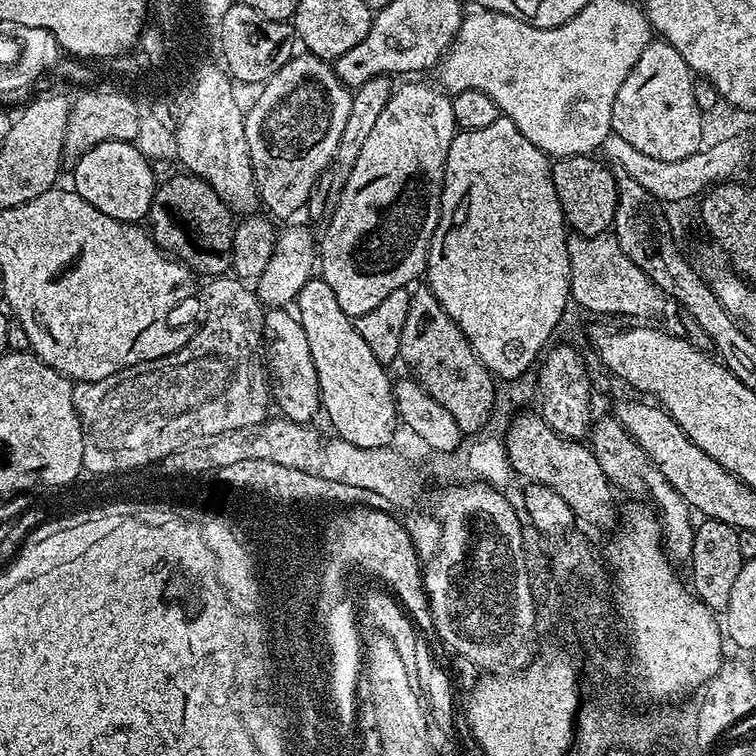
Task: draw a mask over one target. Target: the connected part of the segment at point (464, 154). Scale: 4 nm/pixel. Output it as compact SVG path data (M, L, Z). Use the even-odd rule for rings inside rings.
M500 115L497 120L490 122L490 126L484 127L483 130L470 130L469 132L465 132L463 130L457 131L455 138L450 142L450 154L446 154L444 189L442 190L442 198L440 199L440 217L438 218L438 226L434 230L434 238L430 242L430 250L428 251L426 287L428 287L434 296L438 298L438 302L442 302L442 310L446 310L446 314L450 314L450 318L454 318L454 322L458 322L458 326L462 330L462 334L466 334L466 338L470 342L470 346L474 350L474 354L478 354L478 358L488 367L488 371L492 373L493 377L499 378L500 380L513 379L514 377L522 374L524 371L531 369L533 365L537 363L538 357L541 355L541 353L545 351L546 345L553 339L555 327L558 326L559 319L562 318L563 306L566 305L566 300L570 296L569 280L571 278L571 266L570 254L567 252L568 238L569 233L566 231L564 215L562 214L562 206L558 202L558 194L554 190L550 158L545 152L538 150L538 146L534 146L534 142L530 142L530 138L526 138L526 134L521 133L518 130L518 126L514 126L514 122L510 122L510 118L508 116Z

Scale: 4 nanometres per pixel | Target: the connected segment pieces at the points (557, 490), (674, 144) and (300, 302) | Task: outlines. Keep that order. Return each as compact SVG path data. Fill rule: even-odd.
M524 410L519 414L511 417L512 425L508 428L508 433L502 436L505 446L505 452L508 455L509 466L513 471L521 470L521 477L533 484L541 484L542 486L550 486L550 490L554 490L554 494L558 494L562 498L562 502L566 502L566 506L570 506L573 517L577 521L585 520L588 524L600 528L612 516L612 492L614 493L614 485L606 478L606 474L602 474L602 466L598 466L598 458L594 458L591 447L587 449L577 448L579 439L568 439L560 436L547 425L542 416L532 410Z
M653 39L646 50L642 50L626 82L622 82L618 98L614 98L612 132L626 138L626 142L630 142L630 146L637 150L642 150L642 154L650 154L650 158L662 158L662 162L678 162L682 158L690 158L690 154L701 151L700 139L704 136L705 120L694 100L694 88L694 73L682 54L678 54L678 50L674 50L674 46L670 46L667 40Z
M323 278L308 280L306 286L302 286L302 290L297 294L294 308L302 322L302 330L306 330L306 342L310 342L310 358L314 358L314 370L318 370L322 412L323 415L328 415L328 420L332 423L331 431L354 446L383 448L391 445L392 435L398 427L398 396L396 400L395 394L392 393L389 369L380 364L378 358L374 358L362 334L358 334L353 317L347 316L342 306L338 306L334 290L326 286Z

